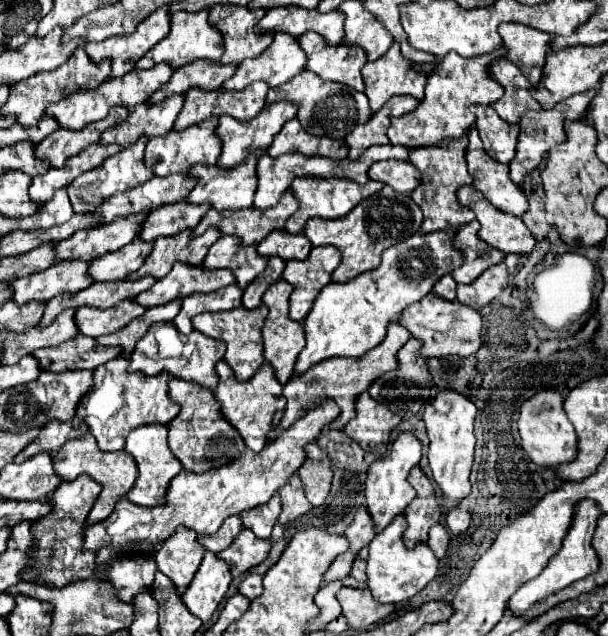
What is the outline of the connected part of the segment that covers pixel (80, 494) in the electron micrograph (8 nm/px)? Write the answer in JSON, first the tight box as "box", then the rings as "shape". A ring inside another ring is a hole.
{"box":[27,474,101,586],"shape":[[[87,474],[71,480],[61,482],[55,492],[47,496],[47,502],[51,504],[51,512],[43,516],[39,522],[33,524],[33,540],[35,540],[35,560],[39,570],[31,570],[27,574],[27,580],[49,584],[49,586],[65,586],[67,582],[91,578],[95,570],[95,554],[81,552],[81,538],[83,538],[83,526],[85,518],[95,504],[95,498],[99,496],[101,486],[89,478]]]}

